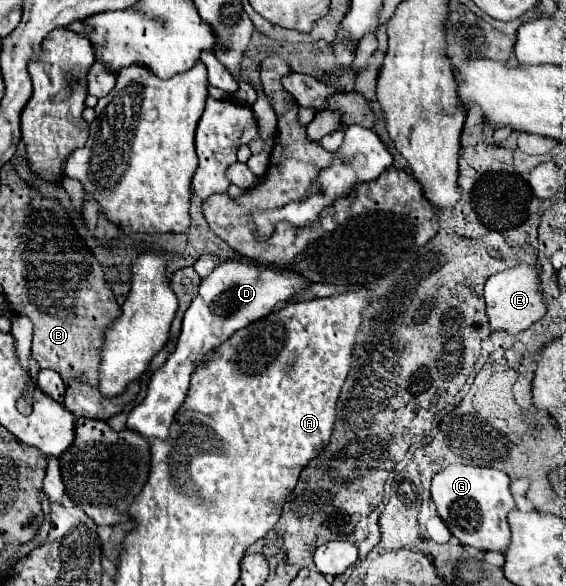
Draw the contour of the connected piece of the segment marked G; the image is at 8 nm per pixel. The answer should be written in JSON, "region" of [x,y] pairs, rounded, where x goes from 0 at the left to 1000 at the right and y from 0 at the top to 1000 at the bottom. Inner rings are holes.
{"region":[[[792,794],[763,817],[763,855],[770,858],[770,869],[795,910],[816,930],[883,944],[898,937],[901,899],[894,879],[908,869],[908,848],[901,841],[901,814],[890,804],[873,797]]]}

